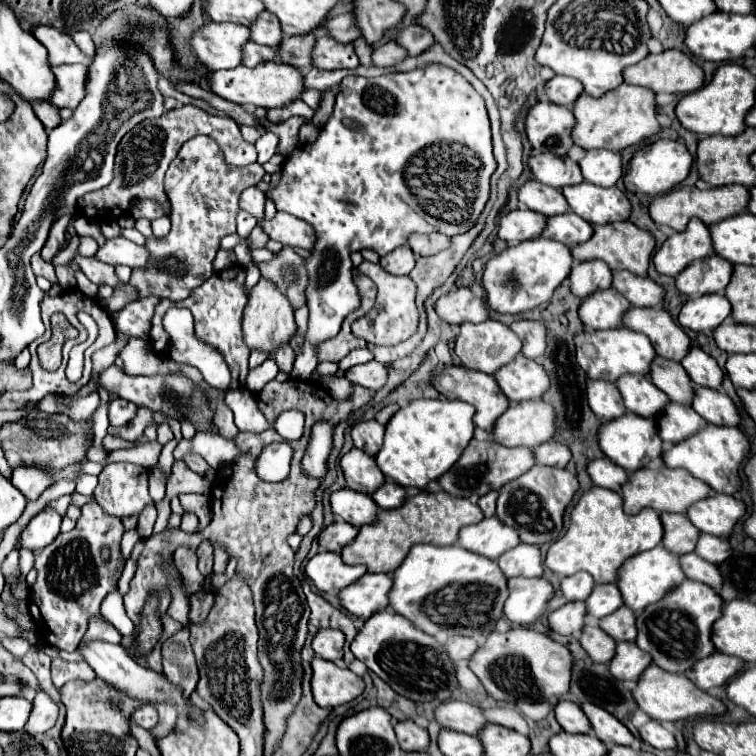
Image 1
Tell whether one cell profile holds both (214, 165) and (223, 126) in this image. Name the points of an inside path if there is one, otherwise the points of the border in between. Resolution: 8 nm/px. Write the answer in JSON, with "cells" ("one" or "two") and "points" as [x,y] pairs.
{"cells":"two","points":[[193,137],[201,134],[212,137],[212,139],[218,142],[219,148],[221,148],[225,155],[225,160],[229,163],[229,166],[242,167]]}

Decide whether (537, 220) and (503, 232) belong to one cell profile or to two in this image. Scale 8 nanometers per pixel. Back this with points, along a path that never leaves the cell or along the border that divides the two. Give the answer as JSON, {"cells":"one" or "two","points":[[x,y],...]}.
{"cells":"one","points":[[509,221]]}

